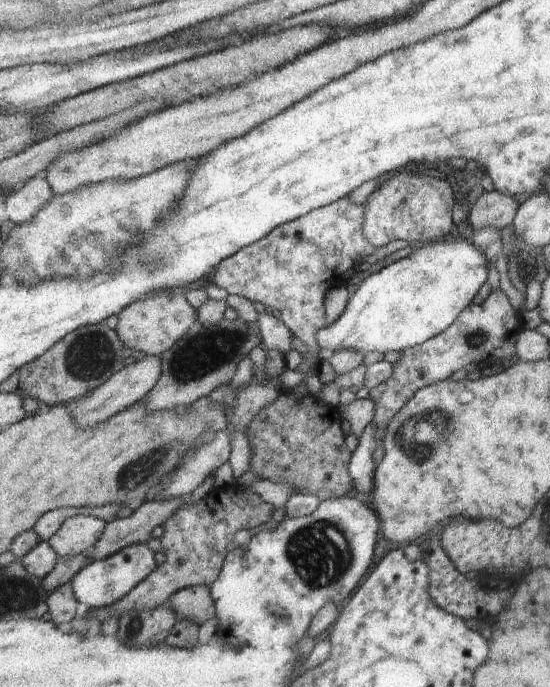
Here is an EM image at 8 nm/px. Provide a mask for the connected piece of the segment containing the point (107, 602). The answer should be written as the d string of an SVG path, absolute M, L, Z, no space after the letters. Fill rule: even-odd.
M138 543L127 546L110 558L90 563L72 581L78 601L88 604L93 609L114 606L120 598L126 597L139 582L146 580L154 572L157 567L154 555L147 543Z

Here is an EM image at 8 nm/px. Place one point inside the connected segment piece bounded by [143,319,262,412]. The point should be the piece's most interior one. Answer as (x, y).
(206, 357)

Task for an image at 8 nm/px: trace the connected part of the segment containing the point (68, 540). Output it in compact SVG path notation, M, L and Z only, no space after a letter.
M73 516L66 520L58 534L51 538L50 544L59 556L78 556L98 545L107 532L109 522L95 516Z

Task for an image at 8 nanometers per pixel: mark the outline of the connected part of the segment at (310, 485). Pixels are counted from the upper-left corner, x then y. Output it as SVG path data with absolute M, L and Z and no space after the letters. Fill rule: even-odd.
M286 391L264 406L246 426L252 444L250 472L260 479L288 483L295 494L312 494L320 502L346 496L352 486L350 450L340 430L342 412L308 392Z

